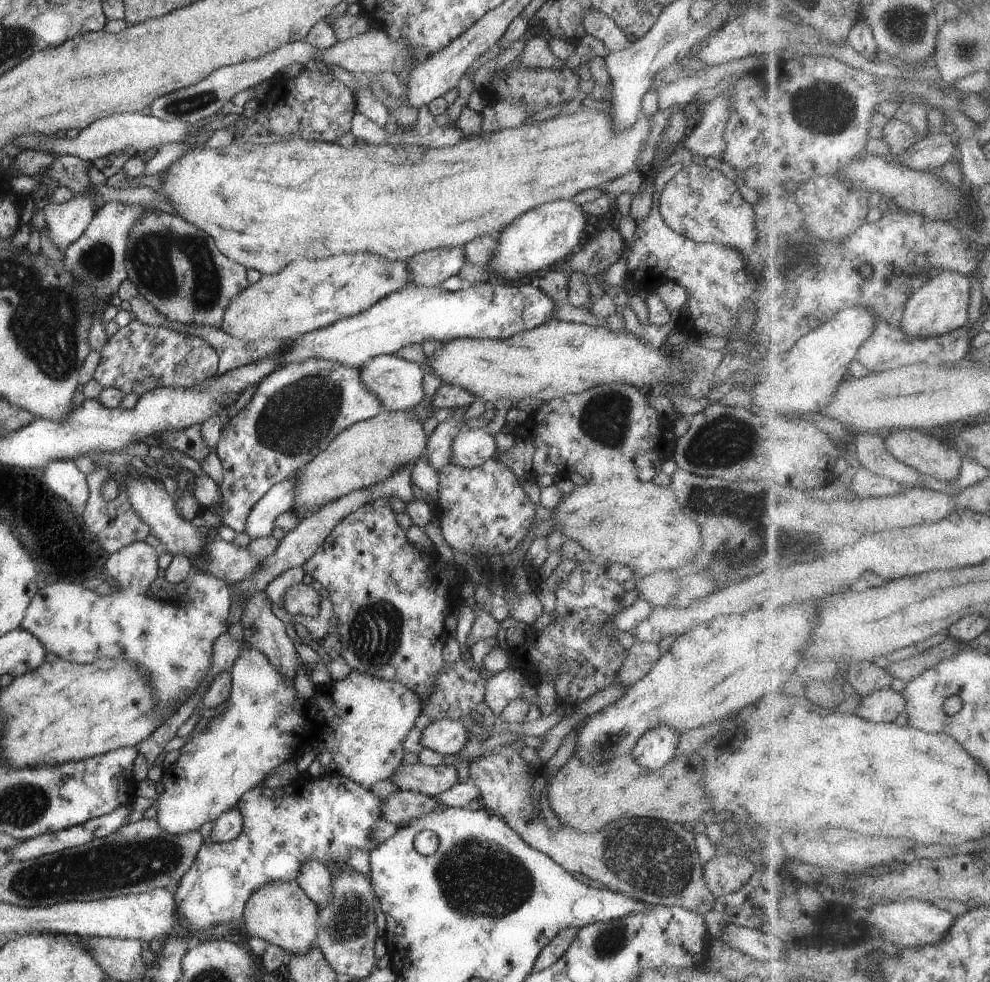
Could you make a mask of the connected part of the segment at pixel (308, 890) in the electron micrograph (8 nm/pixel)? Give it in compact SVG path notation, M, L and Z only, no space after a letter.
M309 860L301 864L299 875L295 881L317 906L321 907L332 896L331 876L324 863Z

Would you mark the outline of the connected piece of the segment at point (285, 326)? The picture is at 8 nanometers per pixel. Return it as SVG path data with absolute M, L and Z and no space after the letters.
M342 254L311 261L302 259L287 264L280 272L262 275L256 283L250 283L239 292L226 307L222 324L226 334L247 343L260 339L287 339L293 341L303 334L324 328L342 317L358 314L370 308L385 296L404 288L410 283L409 270L405 261L387 261L370 254Z

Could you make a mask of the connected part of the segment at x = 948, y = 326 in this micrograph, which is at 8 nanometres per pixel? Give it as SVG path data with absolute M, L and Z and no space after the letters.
M948 269L937 271L920 290L912 292L913 297L904 317L905 331L916 338L928 338L954 332L964 325L969 326L973 290L972 276Z

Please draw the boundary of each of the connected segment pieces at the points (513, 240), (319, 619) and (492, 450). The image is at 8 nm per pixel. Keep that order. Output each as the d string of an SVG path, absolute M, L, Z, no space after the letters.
M577 200L552 201L515 218L497 234L497 245L489 268L502 281L522 280L526 276L554 268L581 246L586 214Z
M327 596L321 597L319 615L315 617L291 615L289 612L286 612L286 609L282 605L277 605L273 602L271 609L275 612L275 615L285 623L290 622L293 626L302 624L314 640L323 641L324 638L332 632L333 604Z
M465 428L451 442L450 463L465 469L473 469L488 459L496 458L498 451L494 436L485 428Z

